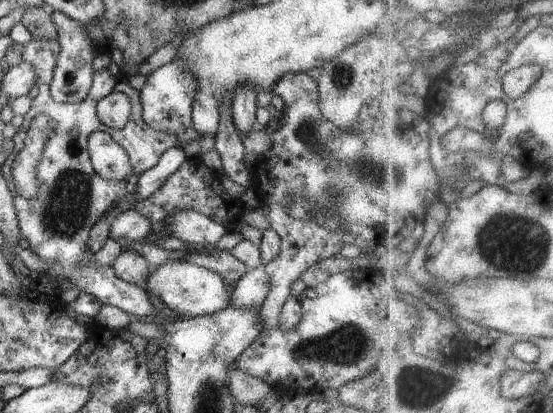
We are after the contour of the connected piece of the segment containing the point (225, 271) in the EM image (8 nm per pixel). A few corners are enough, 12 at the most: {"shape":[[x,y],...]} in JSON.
{"shape":[[228,250],[182,260],[217,272],[233,287],[250,269]]}

